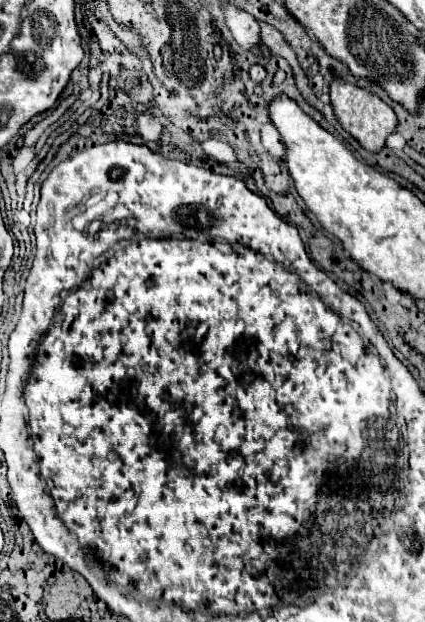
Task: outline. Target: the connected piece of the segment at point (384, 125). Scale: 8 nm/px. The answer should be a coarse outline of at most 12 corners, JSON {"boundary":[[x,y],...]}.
{"boundary":[[349,81],[331,83],[341,127],[379,153],[397,127],[387,103]]}

